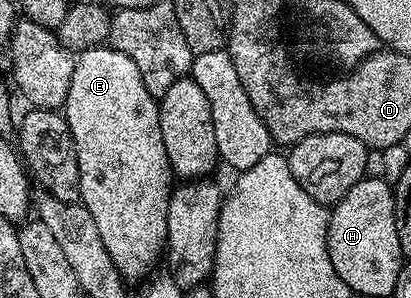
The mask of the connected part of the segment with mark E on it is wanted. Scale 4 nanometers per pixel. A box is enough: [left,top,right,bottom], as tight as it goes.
[62,46,174,282]

